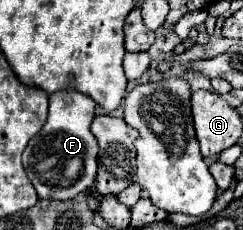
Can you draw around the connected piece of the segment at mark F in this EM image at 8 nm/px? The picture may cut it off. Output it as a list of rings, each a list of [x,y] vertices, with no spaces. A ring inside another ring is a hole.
[[[59,90],[49,96],[49,118],[23,152],[25,172],[39,198],[67,200],[87,190],[97,174],[97,140],[91,132],[95,102],[75,90]]]

